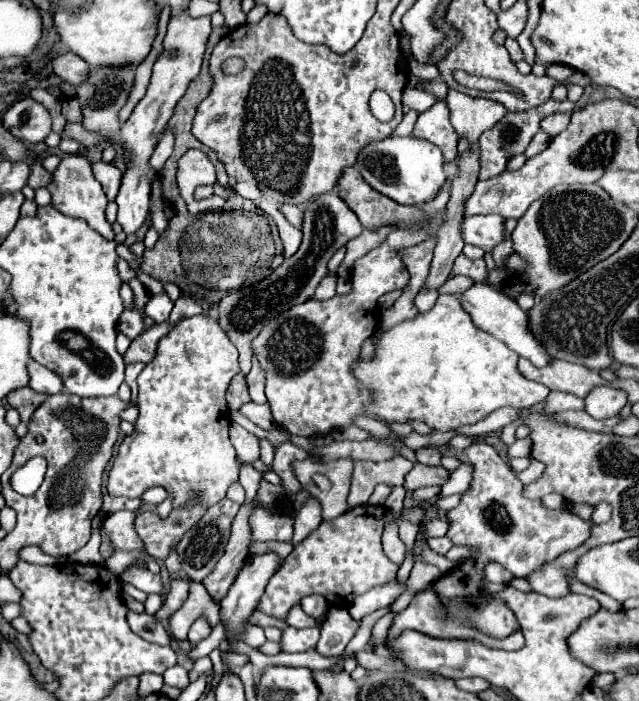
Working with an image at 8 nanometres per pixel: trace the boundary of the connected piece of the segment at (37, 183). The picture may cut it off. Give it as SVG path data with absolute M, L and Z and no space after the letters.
M34 164L34 168L32 168L32 176L30 176L30 180L28 180L28 184L36 190L36 188L42 188L42 186L46 186L48 184L48 180L50 180L50 174L42 168L42 164Z

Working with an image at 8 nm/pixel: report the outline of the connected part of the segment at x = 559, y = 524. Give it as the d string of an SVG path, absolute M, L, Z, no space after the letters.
M476 440L466 450L448 450L444 446L440 446L440 450L444 454L458 456L462 462L470 462L474 466L474 480L470 488L462 494L460 504L448 512L448 538L454 544L472 546L476 554L462 562L458 568L454 568L450 574L438 578L432 586L446 598L460 598L466 604L474 606L474 610L466 616L476 628L488 632L490 636L508 636L518 628L518 622L516 616L502 602L476 606L476 600L486 594L480 582L484 578L484 566L494 560L508 568L514 578L526 578L544 562L550 562L562 552L580 546L588 538L592 522L580 520L570 510L546 510L540 500L524 498L522 484L520 480L516 480L510 466L504 464L496 450L482 440Z

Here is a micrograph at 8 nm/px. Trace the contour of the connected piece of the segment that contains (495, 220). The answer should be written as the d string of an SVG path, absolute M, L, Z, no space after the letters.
M488 214L488 216L470 216L470 218L462 220L460 234L462 234L464 244L484 248L484 259L489 273L496 266L490 252L504 238L504 218L492 216L492 214Z

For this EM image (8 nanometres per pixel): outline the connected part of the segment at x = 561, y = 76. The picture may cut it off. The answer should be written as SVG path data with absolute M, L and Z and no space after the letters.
M552 64L546 68L546 74L552 76L554 80L566 80L572 72L574 72L574 68L570 68L566 64Z

